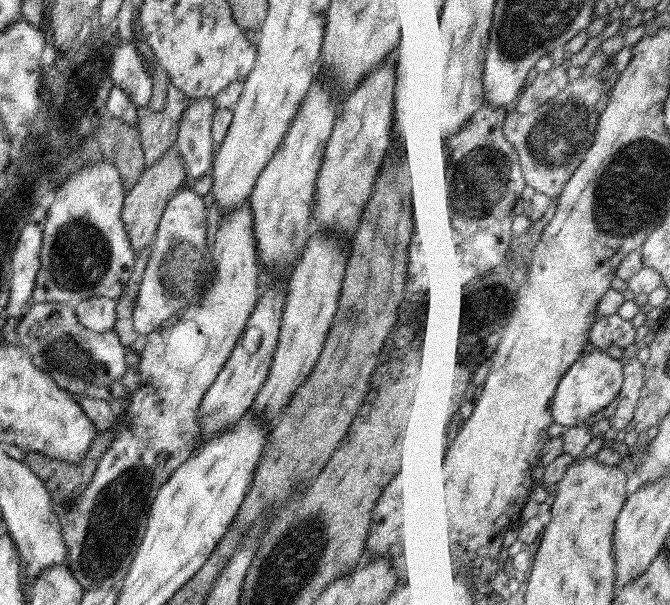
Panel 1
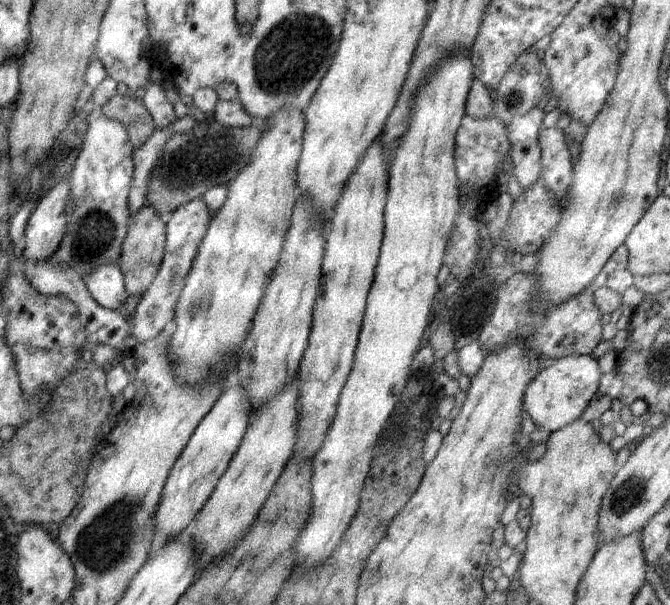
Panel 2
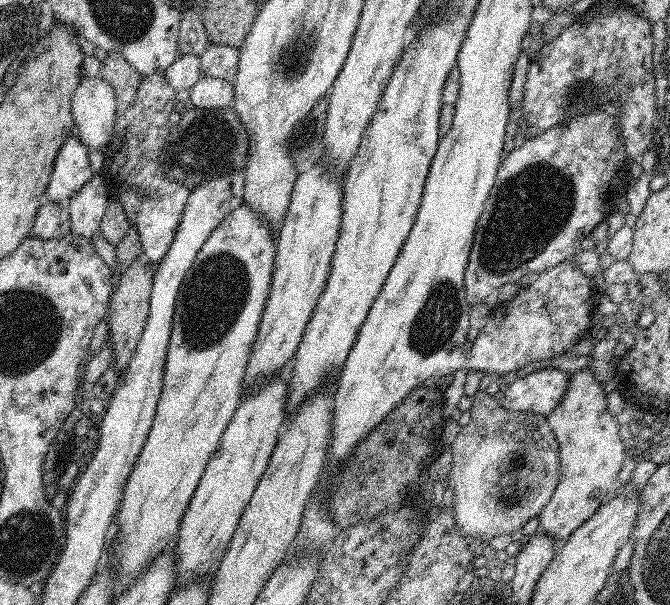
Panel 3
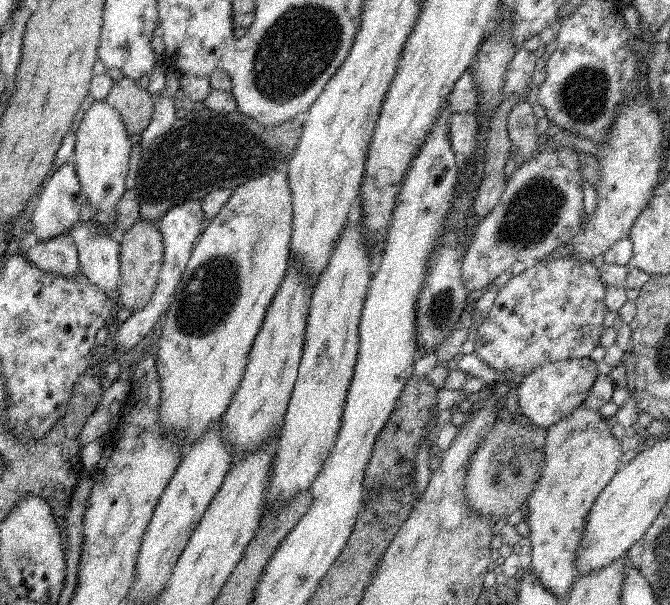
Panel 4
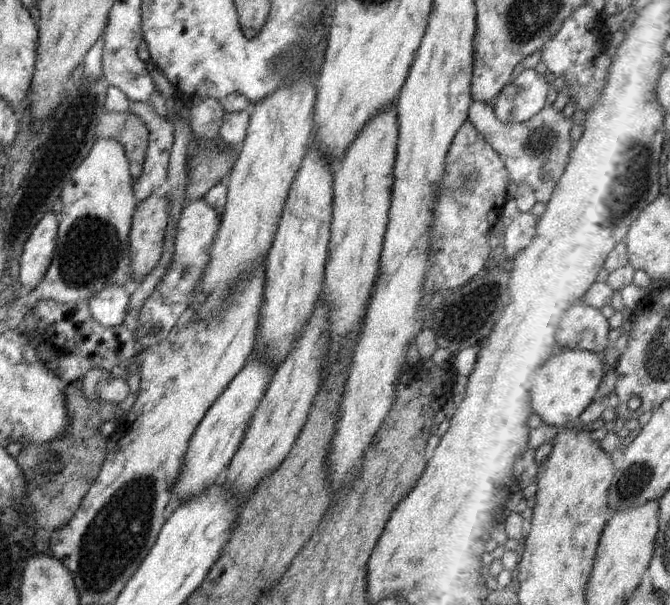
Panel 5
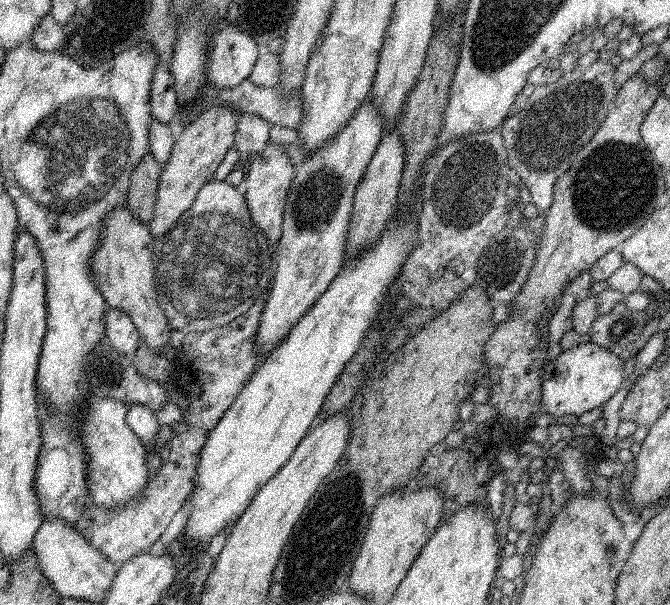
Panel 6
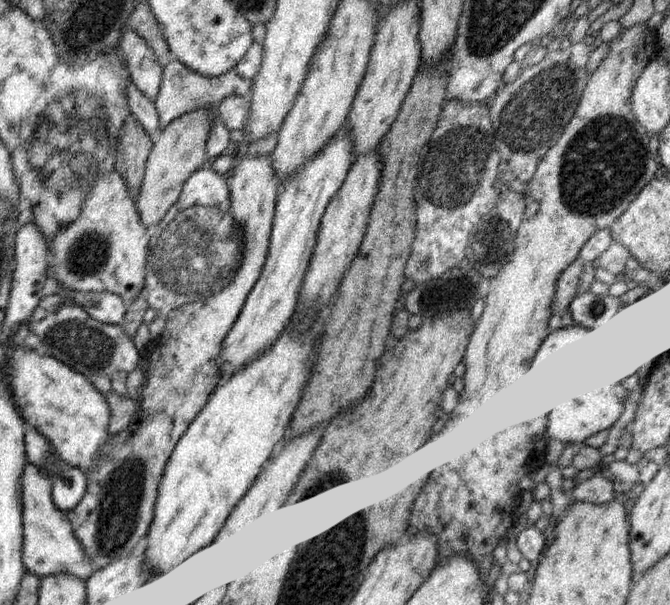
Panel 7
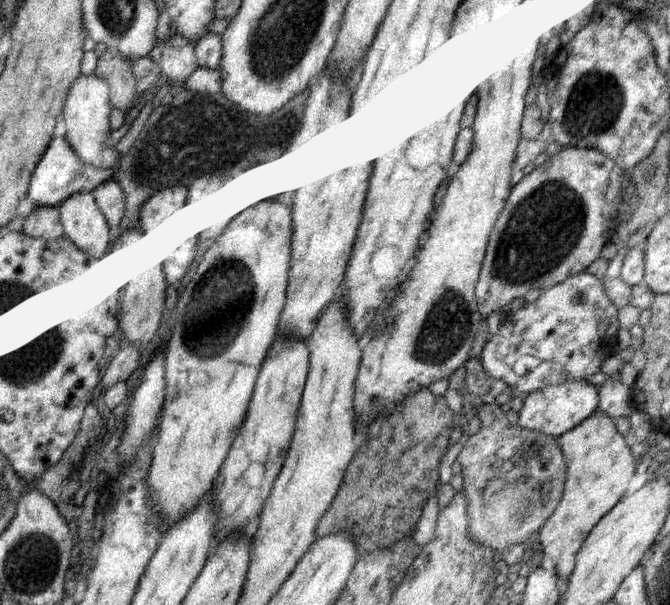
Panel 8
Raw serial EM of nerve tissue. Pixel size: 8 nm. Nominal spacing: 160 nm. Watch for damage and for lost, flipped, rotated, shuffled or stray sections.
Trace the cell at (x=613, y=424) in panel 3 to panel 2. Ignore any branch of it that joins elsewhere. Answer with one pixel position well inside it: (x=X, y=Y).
(x=567, y=487)

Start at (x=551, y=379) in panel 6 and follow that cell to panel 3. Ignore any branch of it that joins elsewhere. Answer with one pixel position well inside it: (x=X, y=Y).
(x=540, y=393)

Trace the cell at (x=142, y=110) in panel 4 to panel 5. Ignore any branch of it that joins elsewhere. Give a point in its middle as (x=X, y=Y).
(x=127, y=128)

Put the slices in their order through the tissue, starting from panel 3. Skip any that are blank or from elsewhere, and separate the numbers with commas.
3, 8, 4, 2, 5, 1, 7, 6

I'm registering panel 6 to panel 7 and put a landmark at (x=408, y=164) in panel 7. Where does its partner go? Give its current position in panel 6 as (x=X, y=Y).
(x=417, y=181)

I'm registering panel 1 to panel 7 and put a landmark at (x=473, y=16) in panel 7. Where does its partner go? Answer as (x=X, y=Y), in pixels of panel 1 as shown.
(x=495, y=29)

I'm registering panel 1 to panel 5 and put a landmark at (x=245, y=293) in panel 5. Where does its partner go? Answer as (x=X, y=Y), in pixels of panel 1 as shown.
(x=227, y=288)

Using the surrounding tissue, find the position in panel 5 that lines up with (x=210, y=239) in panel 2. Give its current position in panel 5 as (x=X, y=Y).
(x=208, y=245)

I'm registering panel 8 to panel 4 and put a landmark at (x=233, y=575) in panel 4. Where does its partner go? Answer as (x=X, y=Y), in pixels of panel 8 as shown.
(x=246, y=594)

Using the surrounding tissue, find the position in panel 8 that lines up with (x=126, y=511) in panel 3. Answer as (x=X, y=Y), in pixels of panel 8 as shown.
(x=136, y=526)

